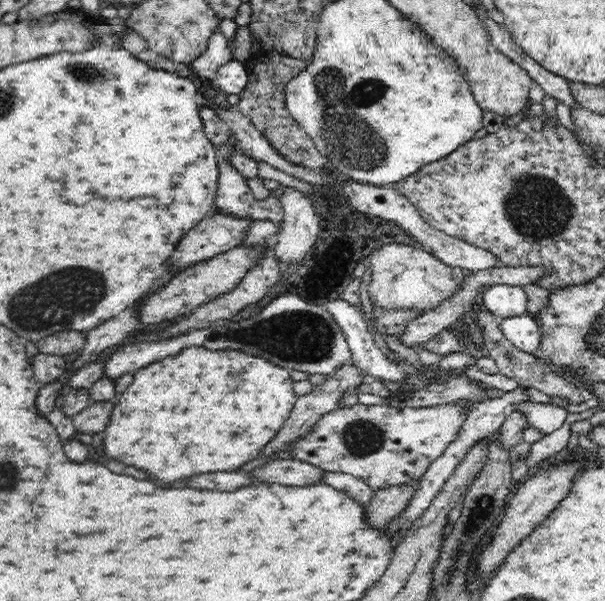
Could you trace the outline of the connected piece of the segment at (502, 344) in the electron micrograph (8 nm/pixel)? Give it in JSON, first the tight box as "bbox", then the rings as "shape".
{"bbox":[478,310,588,404],"shape":[[[481,310],[478,314],[478,326],[481,327],[483,333],[482,348],[488,350],[488,354],[495,360],[500,374],[513,378],[519,385],[525,387],[537,388],[540,392],[544,392],[548,396],[557,396],[557,398],[563,398],[571,404],[582,404],[588,395],[586,391],[576,387],[570,380],[564,379],[562,375],[552,371],[550,365],[538,361],[538,356],[535,354],[528,354],[518,350],[508,339],[505,338],[499,327],[500,318],[496,317],[488,310]]]}

